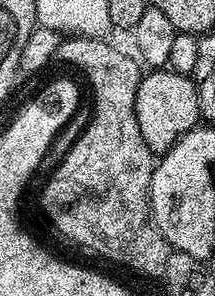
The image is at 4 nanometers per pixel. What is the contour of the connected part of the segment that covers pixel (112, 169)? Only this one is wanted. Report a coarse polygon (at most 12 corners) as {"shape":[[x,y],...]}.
{"shape":[[106,38],[57,59],[90,121],[45,177],[60,235],[142,276],[172,249],[150,215],[156,156],[136,122],[144,72]]}

